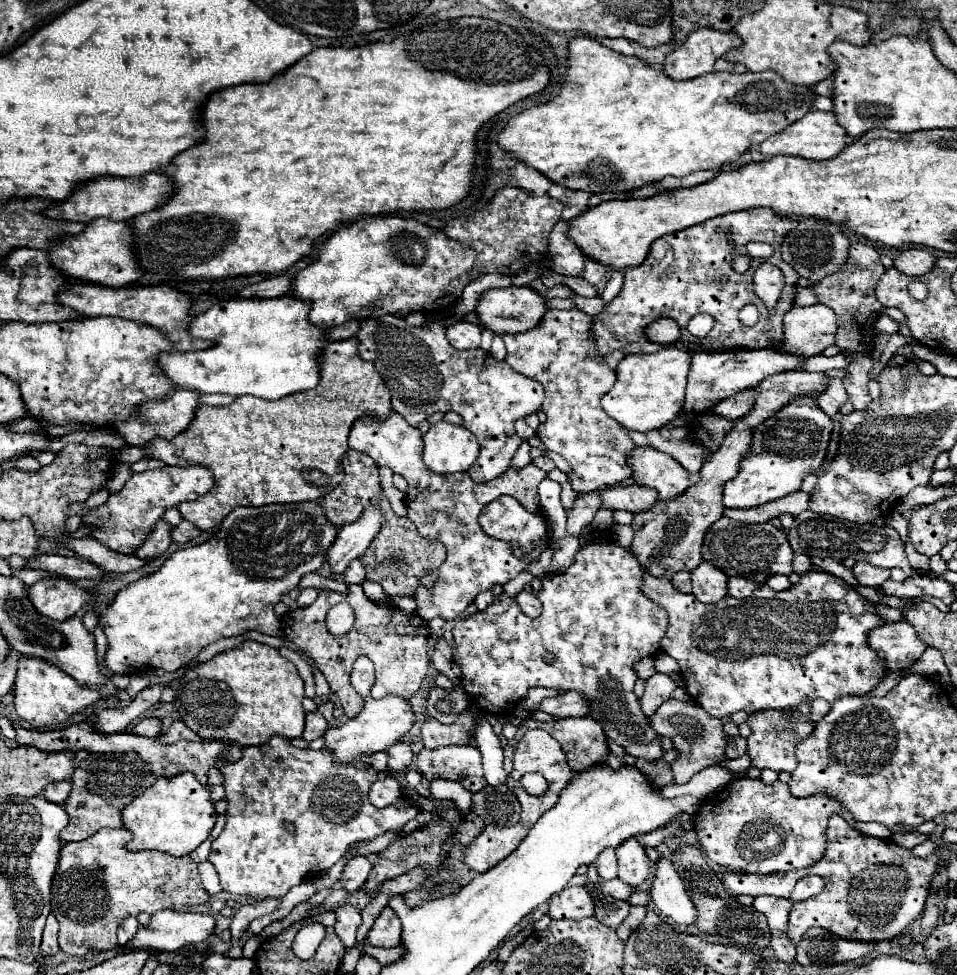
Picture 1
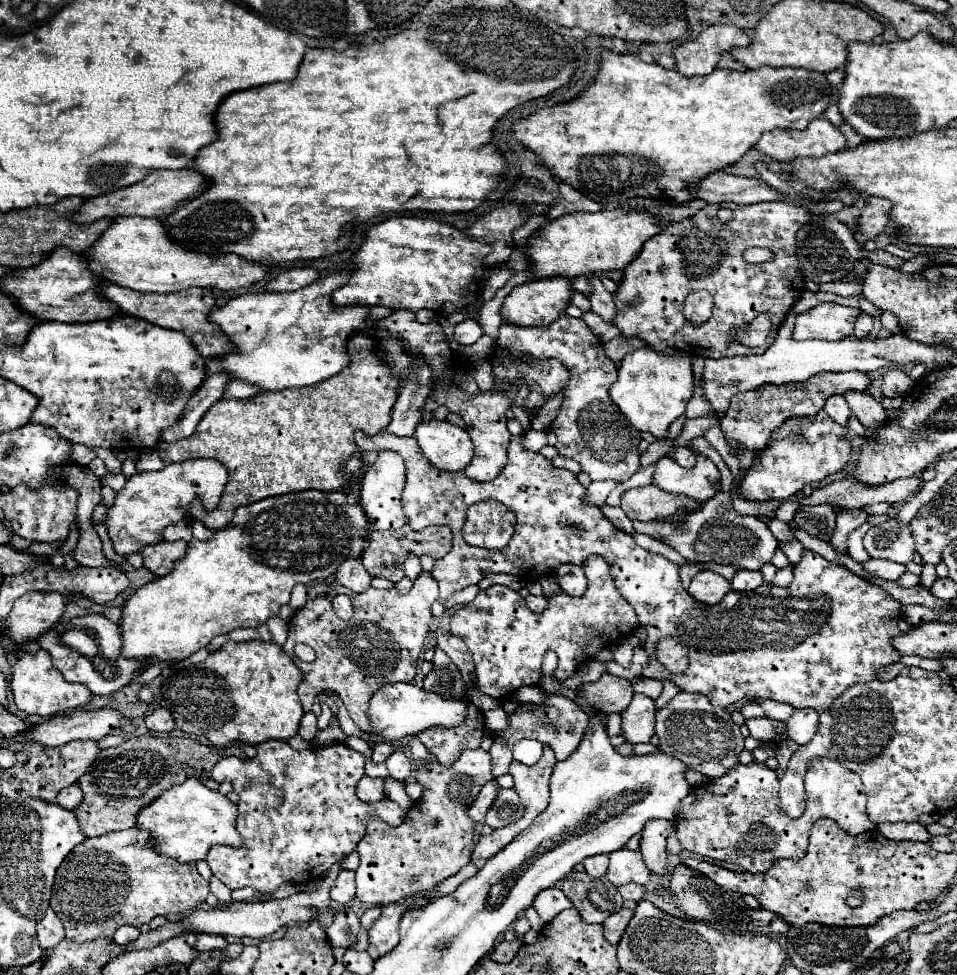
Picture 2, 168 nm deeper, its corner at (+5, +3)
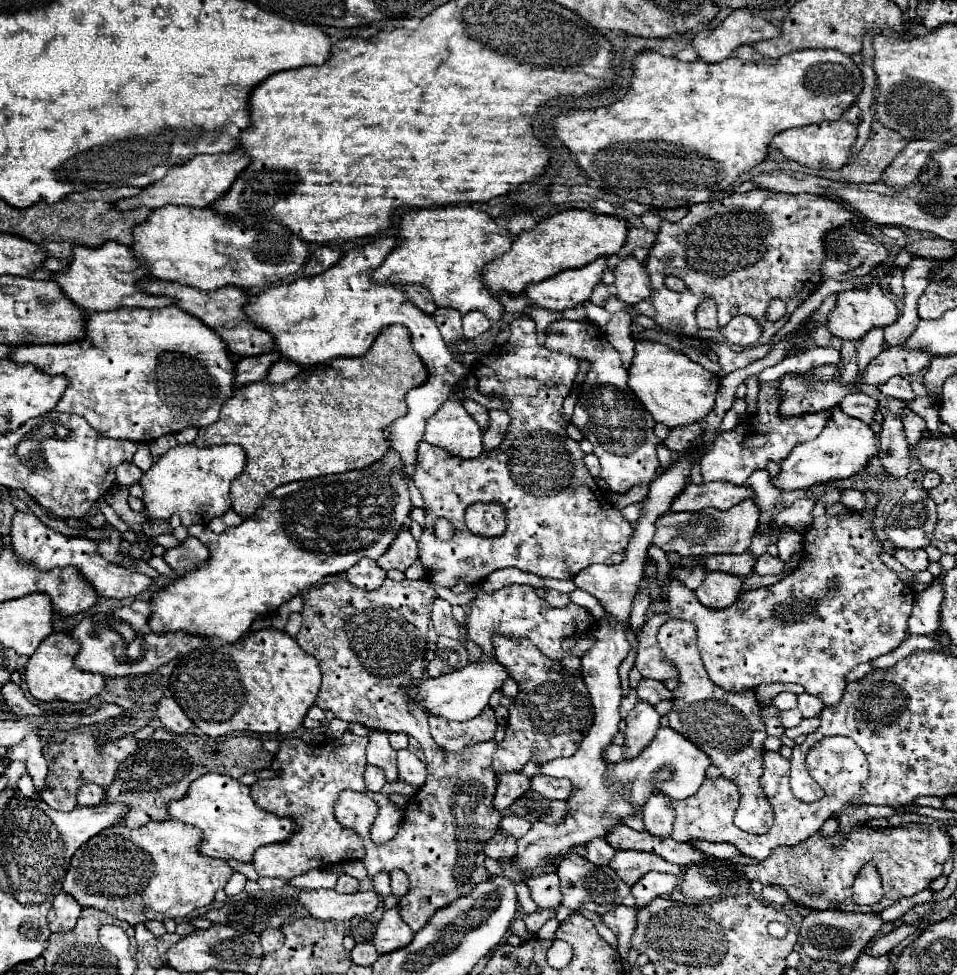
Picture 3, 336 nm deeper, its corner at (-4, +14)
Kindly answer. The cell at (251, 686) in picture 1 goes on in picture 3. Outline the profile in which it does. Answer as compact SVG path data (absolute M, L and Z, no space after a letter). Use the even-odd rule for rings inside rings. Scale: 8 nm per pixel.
M265 628L249 634L243 642L211 644L181 656L179 688L171 692L183 712L207 736L223 736L233 730L293 734L315 704L319 682L317 660L303 652L293 636Z

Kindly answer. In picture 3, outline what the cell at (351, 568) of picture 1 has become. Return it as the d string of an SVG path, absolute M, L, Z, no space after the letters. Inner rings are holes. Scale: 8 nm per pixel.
M363 558L359 560L355 566L351 566L347 570L347 580L363 590L375 590L383 584L383 580L387 578L387 572L383 572L383 568L377 566L375 560Z

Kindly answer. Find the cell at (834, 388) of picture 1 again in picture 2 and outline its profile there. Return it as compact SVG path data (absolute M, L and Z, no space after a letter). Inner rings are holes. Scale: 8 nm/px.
M842 395L830 397L830 399L826 401L826 405L824 405L824 411L826 411L836 423L840 423L840 425L848 425L848 419L852 417L852 411L850 411L850 407L848 407L848 403L846 403L846 399L844 399Z

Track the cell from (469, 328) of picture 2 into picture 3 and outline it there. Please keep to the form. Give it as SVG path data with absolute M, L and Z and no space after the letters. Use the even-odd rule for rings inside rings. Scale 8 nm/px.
M467 312L463 316L463 336L465 338L477 338L479 334L487 332L491 328L491 322L487 322L487 318L479 312Z

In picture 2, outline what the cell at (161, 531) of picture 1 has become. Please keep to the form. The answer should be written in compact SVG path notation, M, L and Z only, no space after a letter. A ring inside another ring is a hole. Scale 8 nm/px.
M160 541L158 545L148 545L146 549L142 549L144 567L150 569L156 577L162 577L170 573L174 563L186 555L186 547L188 547L186 541L176 541L176 543Z

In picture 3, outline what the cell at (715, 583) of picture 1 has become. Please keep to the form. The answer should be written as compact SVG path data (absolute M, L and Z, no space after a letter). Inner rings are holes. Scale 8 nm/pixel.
M709 572L701 586L695 590L697 600L707 608L727 608L735 602L743 588L743 578L735 574L723 572Z

